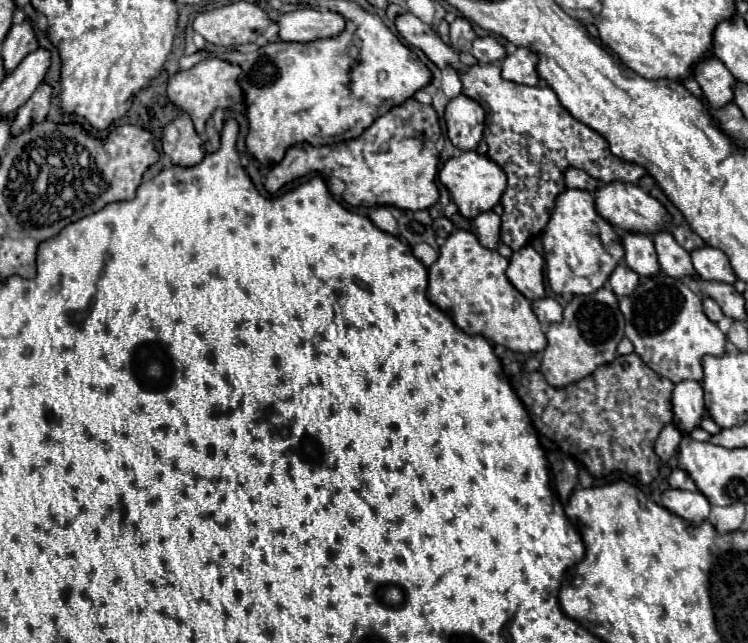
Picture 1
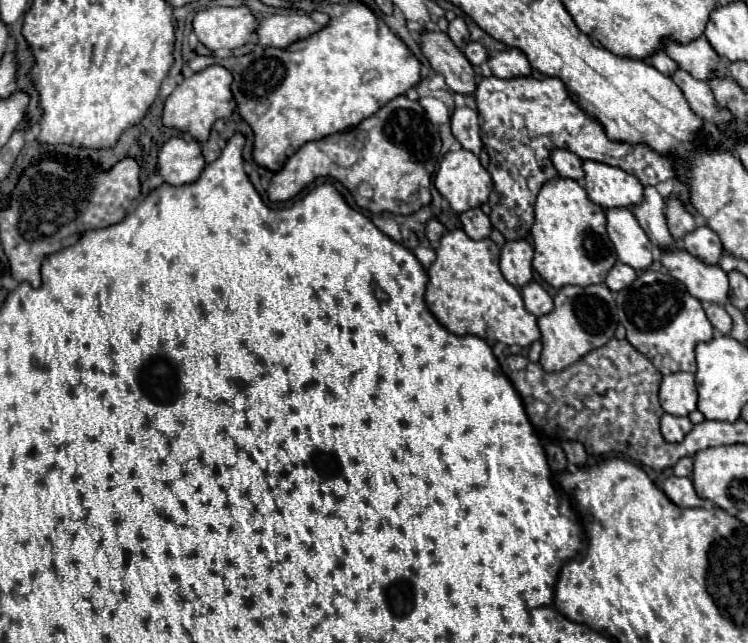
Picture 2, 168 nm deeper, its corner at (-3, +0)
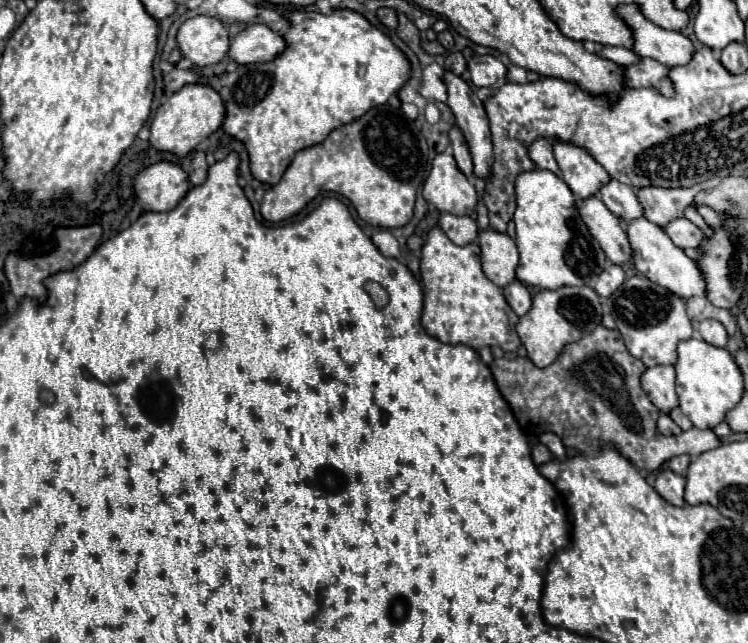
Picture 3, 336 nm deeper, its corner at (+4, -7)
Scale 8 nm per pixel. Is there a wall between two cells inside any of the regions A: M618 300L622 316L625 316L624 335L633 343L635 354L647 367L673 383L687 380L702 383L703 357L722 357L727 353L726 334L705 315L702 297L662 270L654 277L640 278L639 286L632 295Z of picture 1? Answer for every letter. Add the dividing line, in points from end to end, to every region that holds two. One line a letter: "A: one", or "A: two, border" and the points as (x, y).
A: one

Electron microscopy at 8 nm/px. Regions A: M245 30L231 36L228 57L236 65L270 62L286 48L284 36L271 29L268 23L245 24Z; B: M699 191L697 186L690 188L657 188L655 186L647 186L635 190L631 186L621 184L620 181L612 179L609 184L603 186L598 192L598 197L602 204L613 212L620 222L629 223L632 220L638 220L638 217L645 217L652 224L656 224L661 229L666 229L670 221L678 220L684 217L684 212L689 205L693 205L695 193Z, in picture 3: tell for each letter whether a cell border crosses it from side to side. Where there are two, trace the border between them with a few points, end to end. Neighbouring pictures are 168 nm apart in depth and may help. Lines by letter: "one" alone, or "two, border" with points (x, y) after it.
A: one
B: two, border (636, 190), (634, 194), (644, 212), (644, 216)

